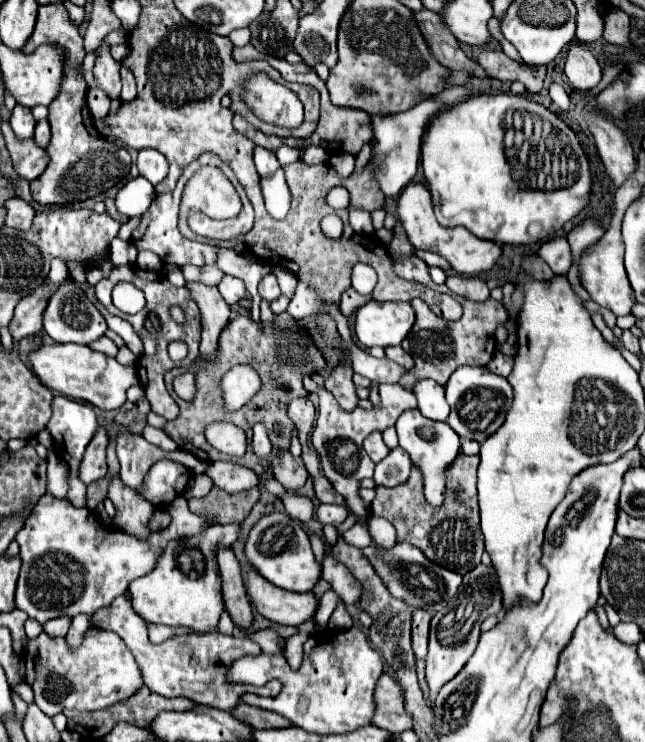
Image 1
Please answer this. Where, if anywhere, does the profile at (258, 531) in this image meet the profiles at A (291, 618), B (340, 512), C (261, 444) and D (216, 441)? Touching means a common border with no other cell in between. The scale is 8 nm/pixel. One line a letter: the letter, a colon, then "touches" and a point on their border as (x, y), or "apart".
A: touches (275, 585)
B: apart
C: apart
D: apart

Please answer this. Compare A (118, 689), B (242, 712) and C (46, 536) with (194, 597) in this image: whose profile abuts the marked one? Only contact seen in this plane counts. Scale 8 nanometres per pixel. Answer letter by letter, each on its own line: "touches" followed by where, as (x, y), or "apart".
A: apart
B: apart
C: touches (163, 551)

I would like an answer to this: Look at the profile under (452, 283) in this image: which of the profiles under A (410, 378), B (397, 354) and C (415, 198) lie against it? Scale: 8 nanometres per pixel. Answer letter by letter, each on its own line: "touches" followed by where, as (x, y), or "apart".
A: touches (471, 299)
B: apart
C: touches (469, 276)

